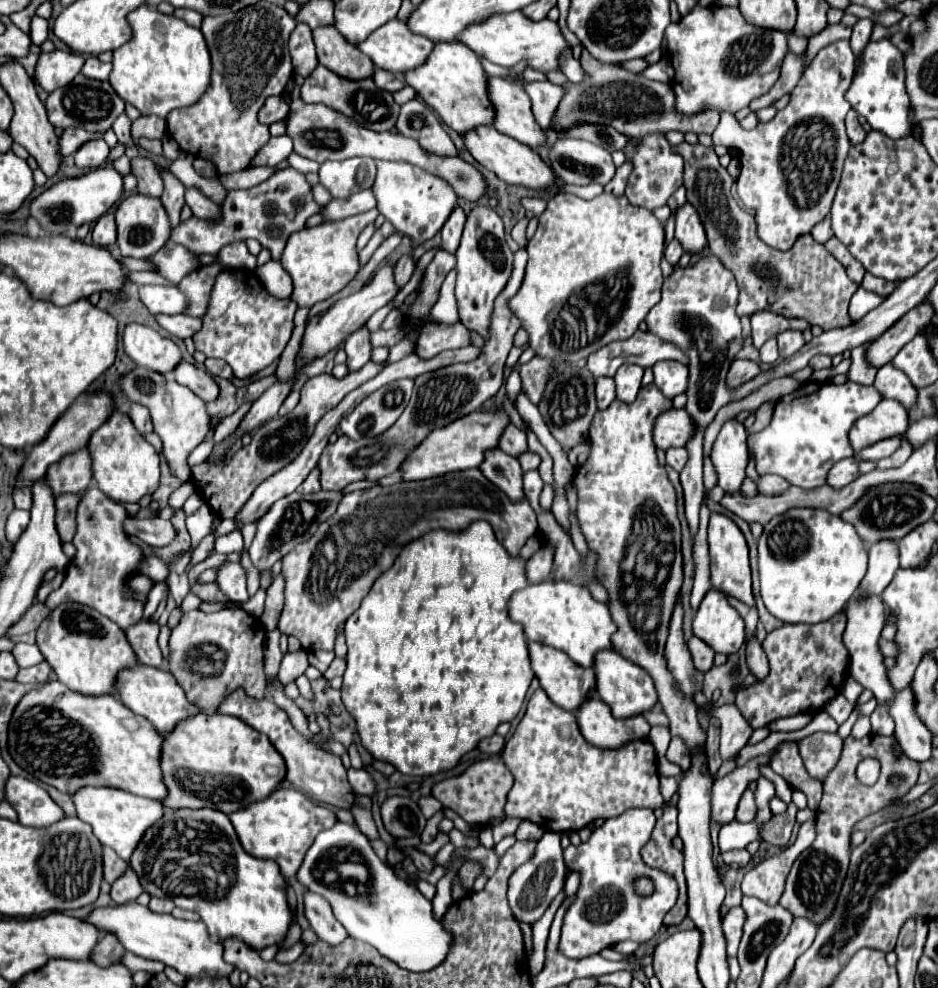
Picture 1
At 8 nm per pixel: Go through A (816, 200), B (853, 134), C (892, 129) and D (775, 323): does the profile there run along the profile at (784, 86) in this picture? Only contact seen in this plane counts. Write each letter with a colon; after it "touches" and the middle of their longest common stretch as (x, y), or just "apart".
A: touches (798, 81)
B: apart
C: apart
D: apart

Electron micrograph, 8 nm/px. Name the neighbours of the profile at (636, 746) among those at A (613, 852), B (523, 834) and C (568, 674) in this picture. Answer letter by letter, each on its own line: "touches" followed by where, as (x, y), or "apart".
A: touches (629, 808)
B: touches (535, 824)
C: touches (554, 702)

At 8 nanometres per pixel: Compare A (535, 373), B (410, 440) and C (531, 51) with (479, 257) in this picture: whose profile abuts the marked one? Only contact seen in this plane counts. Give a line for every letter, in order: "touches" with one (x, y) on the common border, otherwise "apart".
A: apart
B: touches (498, 296)
C: apart

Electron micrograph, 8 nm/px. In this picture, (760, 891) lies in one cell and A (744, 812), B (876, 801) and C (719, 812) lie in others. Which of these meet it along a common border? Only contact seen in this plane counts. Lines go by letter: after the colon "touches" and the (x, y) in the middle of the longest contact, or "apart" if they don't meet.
A: apart
B: touches (797, 859)
C: apart

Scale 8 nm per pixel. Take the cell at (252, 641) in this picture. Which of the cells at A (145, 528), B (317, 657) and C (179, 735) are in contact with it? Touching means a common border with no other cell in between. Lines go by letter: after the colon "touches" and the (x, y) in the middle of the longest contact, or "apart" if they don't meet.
A: apart
B: apart
C: touches (208, 713)

